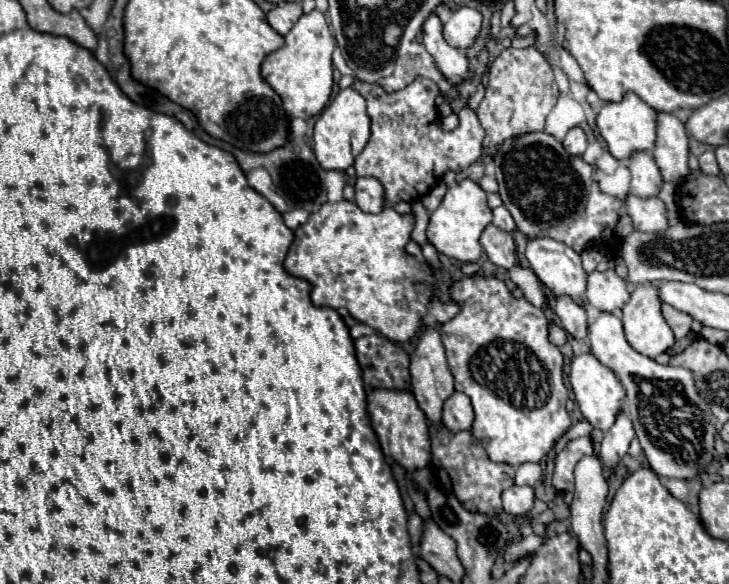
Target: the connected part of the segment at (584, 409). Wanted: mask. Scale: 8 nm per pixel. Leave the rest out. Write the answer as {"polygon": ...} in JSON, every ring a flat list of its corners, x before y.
{"polygon":[[580,354,570,364,570,384,572,384,572,390,574,390,582,416,594,428,608,432,612,428,612,424,616,422,618,414,624,410,624,402,626,402,626,392,618,380,618,376,610,368,602,366,592,354]]}

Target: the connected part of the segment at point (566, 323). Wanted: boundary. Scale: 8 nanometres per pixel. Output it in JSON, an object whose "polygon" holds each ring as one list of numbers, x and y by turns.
{"polygon":[[566,296,558,298,556,308,554,308,556,316,562,322,562,328,576,340,584,340,588,336,588,320,586,320,586,310,580,308,578,304,574,304,572,300,568,300]]}

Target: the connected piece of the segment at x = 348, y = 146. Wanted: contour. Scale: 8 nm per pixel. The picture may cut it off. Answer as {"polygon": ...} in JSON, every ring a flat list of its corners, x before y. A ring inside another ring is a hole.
{"polygon":[[344,88,326,106,314,126,314,154,324,170,346,170,354,164,356,156,370,140,370,116,366,112,366,100,354,88]]}

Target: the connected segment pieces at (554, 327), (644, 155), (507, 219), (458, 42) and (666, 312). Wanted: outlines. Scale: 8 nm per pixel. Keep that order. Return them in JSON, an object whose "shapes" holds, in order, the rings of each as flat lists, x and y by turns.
{"shapes":[[[548,322,548,338,550,338,550,342,554,344,554,346,564,346,566,342,568,342,568,338,566,338,566,332,556,324,556,322]],[[636,152,636,156,630,158,630,192,638,198,656,198,660,192,660,184,664,184,660,170,656,162,652,160,652,154,648,152]],[[498,206,498,208,494,210,494,220,492,220,492,224,498,226,498,228,502,228,502,230,506,230,506,232,512,232,512,230,516,228,510,212,508,212,504,206]],[[458,8,444,22,444,38,454,48,470,48,482,30,482,14,474,8]],[[662,304,662,316,670,324,670,328,674,330,674,336,676,338,684,338,690,332,692,316,688,316,686,312,680,312,680,310,672,308,670,304]]]}

